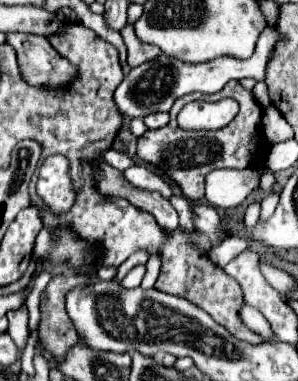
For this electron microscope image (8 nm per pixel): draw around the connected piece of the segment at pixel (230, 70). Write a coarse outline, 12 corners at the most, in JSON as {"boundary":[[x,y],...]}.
{"boundary":[[267,26],[249,60],[183,64],[159,56],[115,90],[123,116],[169,112],[191,92],[265,78],[277,40]]}

